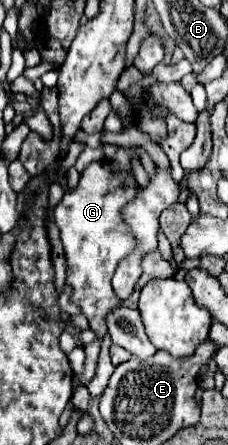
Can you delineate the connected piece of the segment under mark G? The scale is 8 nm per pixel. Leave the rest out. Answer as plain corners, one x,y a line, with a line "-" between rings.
108,161
90,163
76,189
68,189
62,201
54,209
54,219
60,229
60,237
68,261
68,279
72,287
70,301
76,303
90,321
90,329
102,339
106,335
106,315
116,307
138,307
138,295
148,279
166,279
170,277
170,263
160,257
158,251
150,253
142,261
142,277
136,285
136,291
128,299
118,299
112,291
110,279
116,271
116,263
134,249
134,237
128,225
122,221
122,207
136,195
134,179
128,175
112,175

